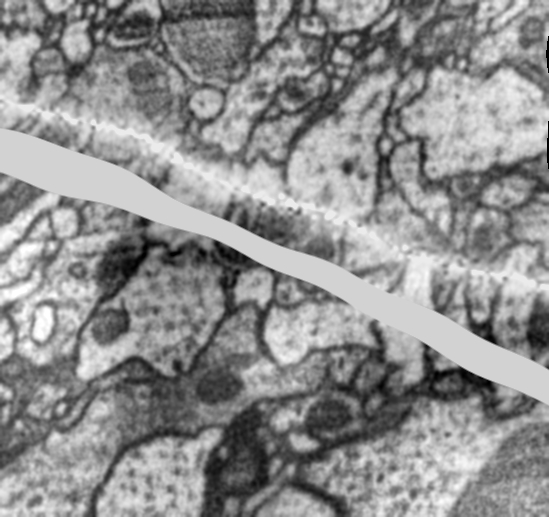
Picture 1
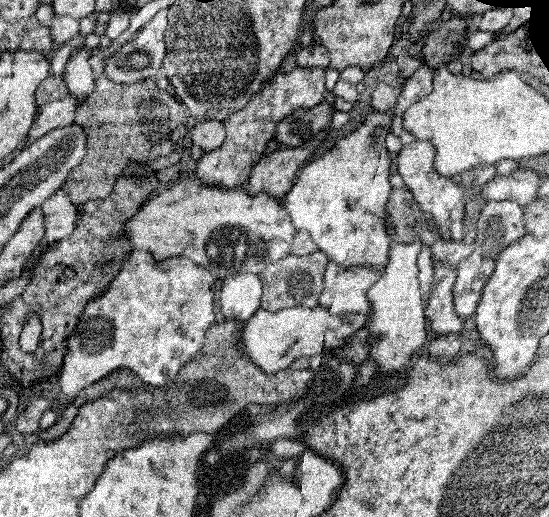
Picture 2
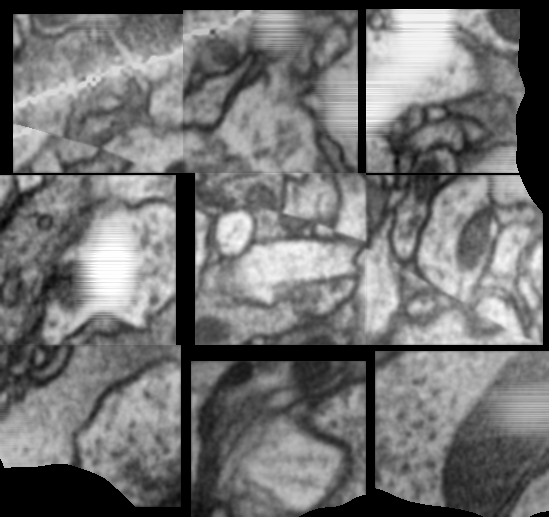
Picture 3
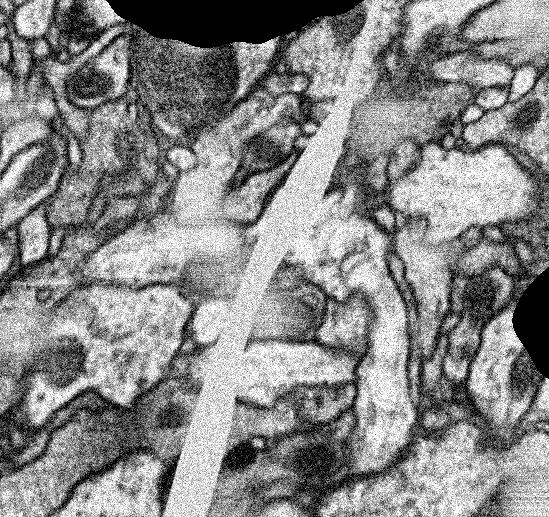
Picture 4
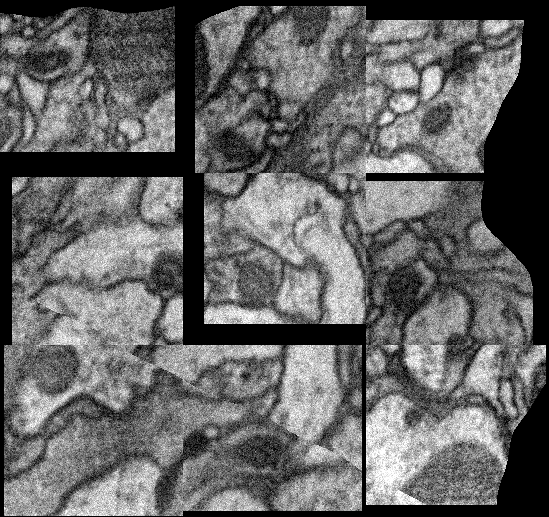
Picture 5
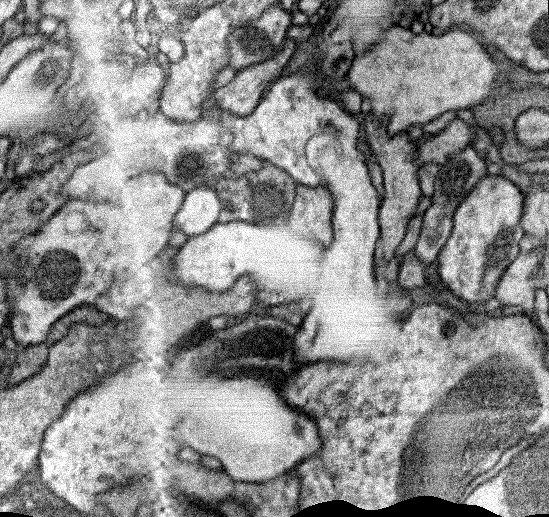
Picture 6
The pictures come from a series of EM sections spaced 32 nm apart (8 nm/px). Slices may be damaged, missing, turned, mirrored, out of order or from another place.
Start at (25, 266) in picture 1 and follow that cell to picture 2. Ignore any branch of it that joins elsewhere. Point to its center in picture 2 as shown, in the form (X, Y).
(10, 264)

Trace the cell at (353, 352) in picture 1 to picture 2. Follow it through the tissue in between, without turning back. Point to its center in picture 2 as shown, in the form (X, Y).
(337, 329)

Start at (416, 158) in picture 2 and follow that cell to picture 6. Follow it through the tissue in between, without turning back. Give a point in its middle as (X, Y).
(397, 155)

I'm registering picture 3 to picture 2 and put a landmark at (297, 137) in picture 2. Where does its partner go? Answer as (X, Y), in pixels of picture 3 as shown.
(225, 63)

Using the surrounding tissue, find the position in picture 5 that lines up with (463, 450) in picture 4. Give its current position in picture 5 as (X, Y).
(393, 422)

